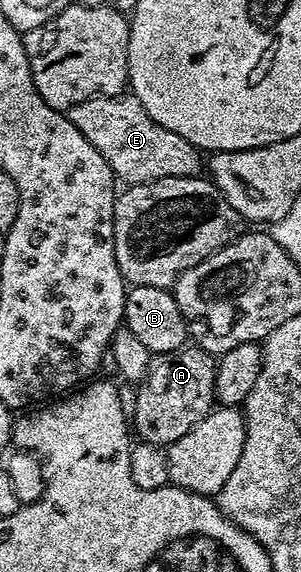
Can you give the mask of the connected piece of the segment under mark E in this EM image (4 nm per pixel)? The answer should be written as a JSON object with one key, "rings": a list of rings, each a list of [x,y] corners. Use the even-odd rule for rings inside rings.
{"rings":[[[131,93],[115,98],[91,98],[67,111],[68,118],[102,152],[106,164],[121,183],[153,182],[163,178],[194,178],[202,170],[202,154],[178,132],[162,128]],[[201,158],[201,162],[200,162]],[[124,181],[124,182],[123,182]]]}

